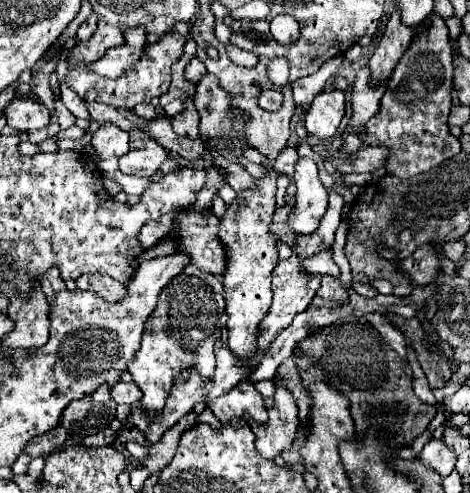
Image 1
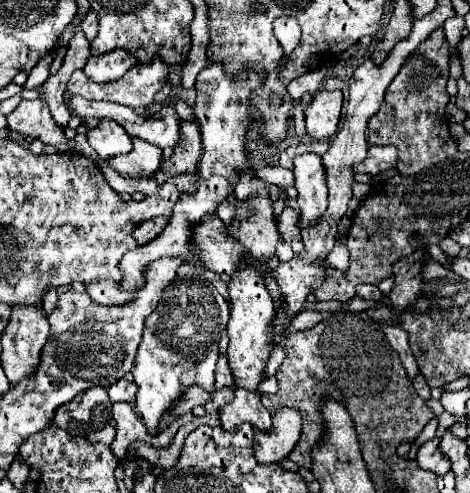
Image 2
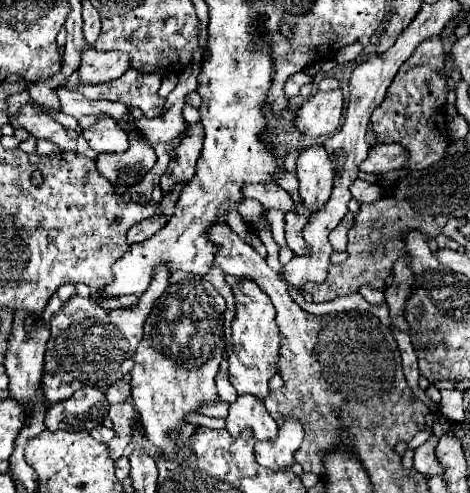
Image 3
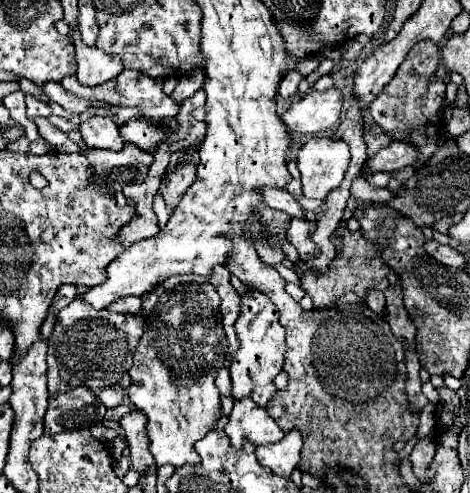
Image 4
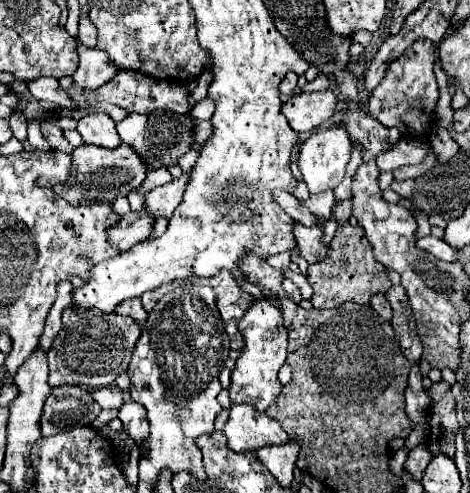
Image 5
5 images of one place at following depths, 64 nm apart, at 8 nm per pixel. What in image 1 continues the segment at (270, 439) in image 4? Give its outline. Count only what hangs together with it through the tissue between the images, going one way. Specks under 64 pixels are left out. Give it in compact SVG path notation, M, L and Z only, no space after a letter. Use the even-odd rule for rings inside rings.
M242 380L232 392L210 400L208 408L216 414L216 418L222 424L228 424L232 418L252 418L258 424L264 424L268 420L268 410L264 406L262 396L256 392L256 388L248 382Z

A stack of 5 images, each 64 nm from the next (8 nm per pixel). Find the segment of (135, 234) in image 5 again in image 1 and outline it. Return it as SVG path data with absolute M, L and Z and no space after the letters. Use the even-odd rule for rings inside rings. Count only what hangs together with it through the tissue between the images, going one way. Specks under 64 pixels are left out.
M164 216L164 218L156 220L156 222L150 220L148 226L144 226L144 228L140 230L140 236L138 236L142 248L144 248L144 250L146 250L146 248L152 248L152 246L158 244L164 236L168 236L168 234L170 234L170 228L172 228L172 220L174 220L174 216Z

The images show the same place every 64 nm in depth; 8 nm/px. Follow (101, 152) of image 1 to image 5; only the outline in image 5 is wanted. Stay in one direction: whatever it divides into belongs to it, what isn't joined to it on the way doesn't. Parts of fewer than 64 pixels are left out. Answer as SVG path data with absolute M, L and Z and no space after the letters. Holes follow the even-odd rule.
M86 114L78 120L76 130L86 144L96 144L104 148L116 148L120 144L116 122L108 114Z

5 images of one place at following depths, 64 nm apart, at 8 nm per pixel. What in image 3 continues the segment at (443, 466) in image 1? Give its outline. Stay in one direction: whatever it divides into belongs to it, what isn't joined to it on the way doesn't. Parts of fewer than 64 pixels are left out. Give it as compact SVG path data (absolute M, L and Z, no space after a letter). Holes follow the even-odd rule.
M430 436L422 446L414 450L414 468L416 472L424 476L438 476L444 472L444 468L438 464L434 448L438 444L438 436Z

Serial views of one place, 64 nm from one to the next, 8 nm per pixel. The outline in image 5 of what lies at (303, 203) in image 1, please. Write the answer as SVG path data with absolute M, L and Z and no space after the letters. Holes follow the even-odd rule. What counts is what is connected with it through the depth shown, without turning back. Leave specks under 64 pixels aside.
M332 126L332 128L322 128L314 134L310 134L304 144L300 146L300 172L302 178L308 186L310 192L324 192L328 188L336 188L336 184L342 182L344 170L350 162L350 152L352 152L352 142L348 138L348 132L342 126Z

